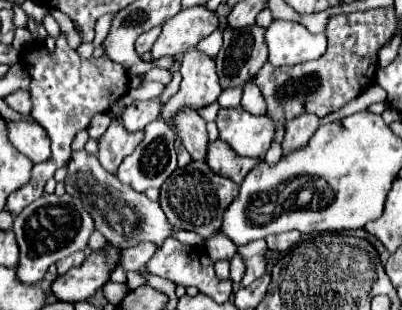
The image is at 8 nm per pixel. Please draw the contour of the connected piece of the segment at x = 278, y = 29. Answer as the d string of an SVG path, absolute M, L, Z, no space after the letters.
M272 21L264 33L264 43L268 47L268 63L274 67L316 59L326 49L324 33L314 35L296 21Z

